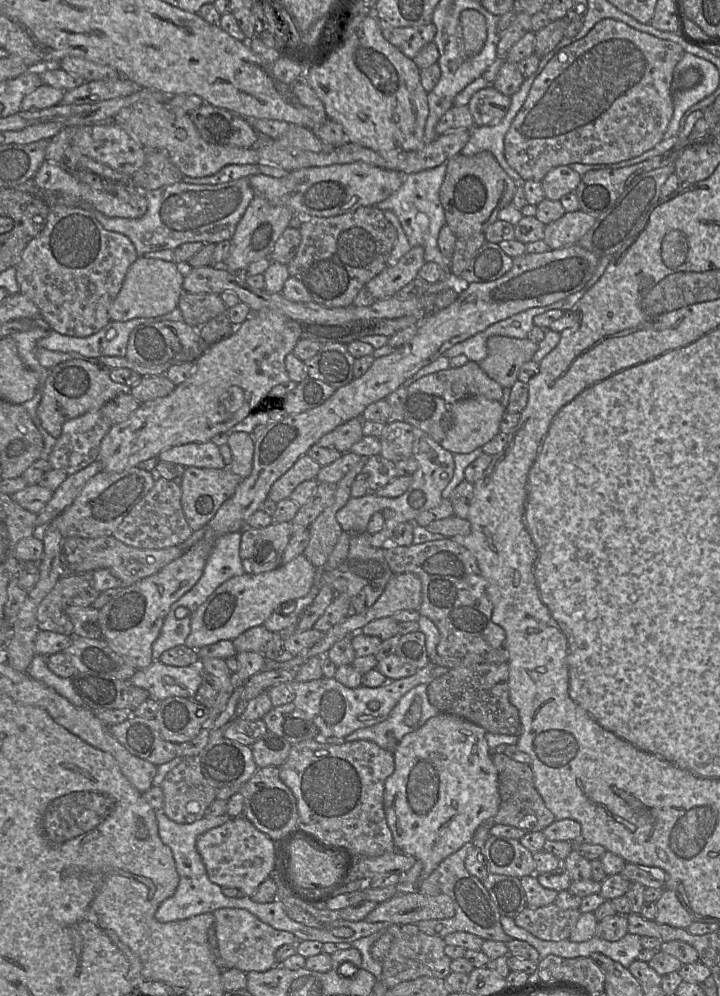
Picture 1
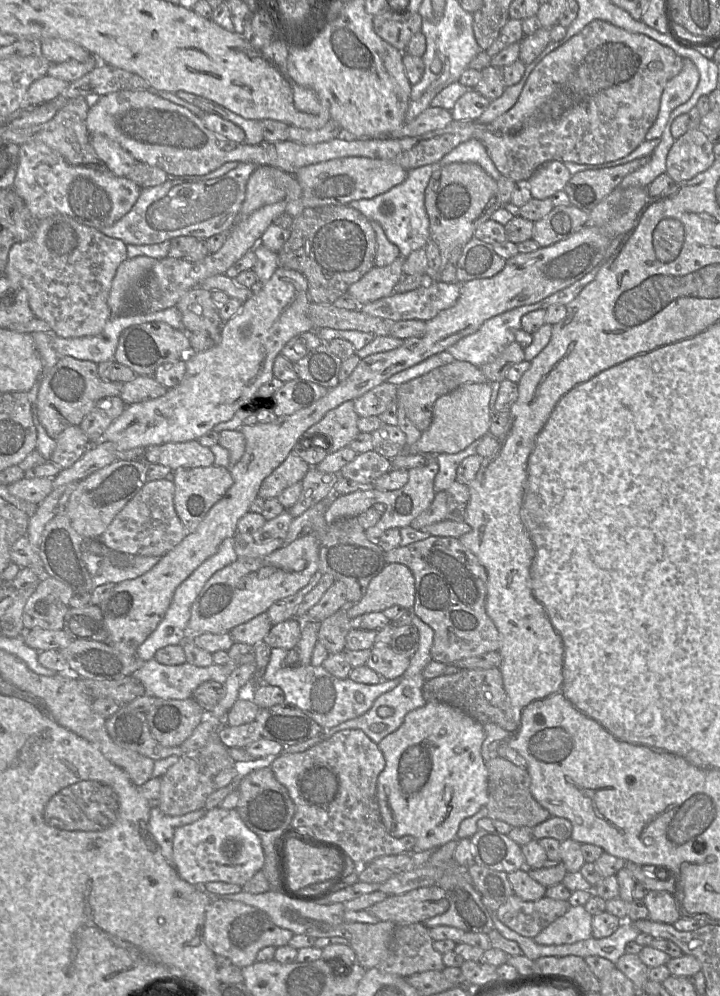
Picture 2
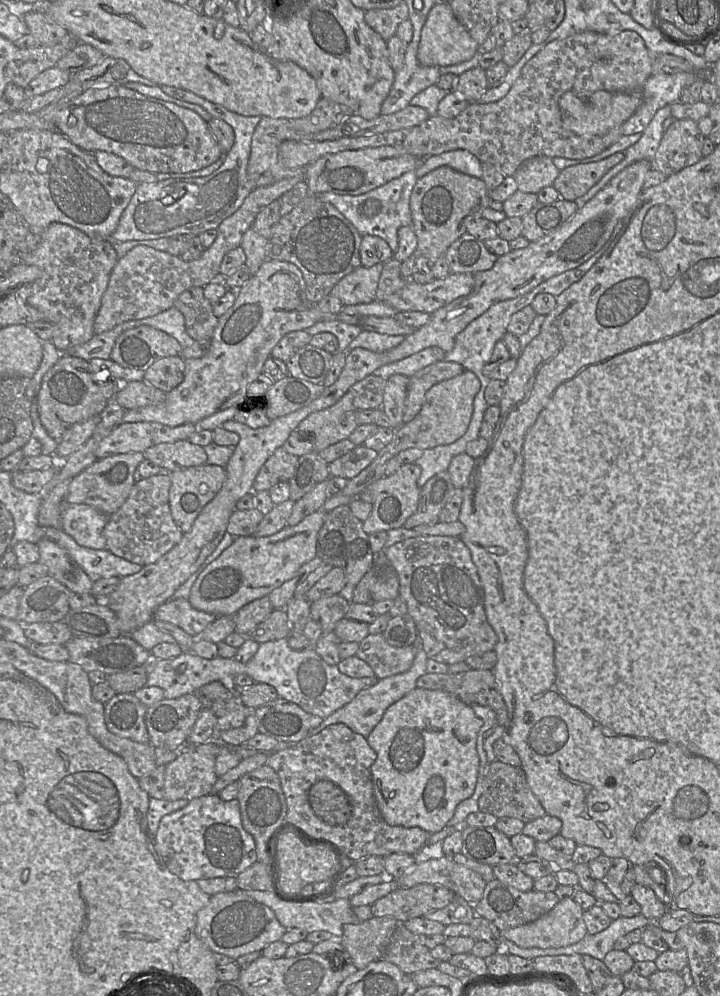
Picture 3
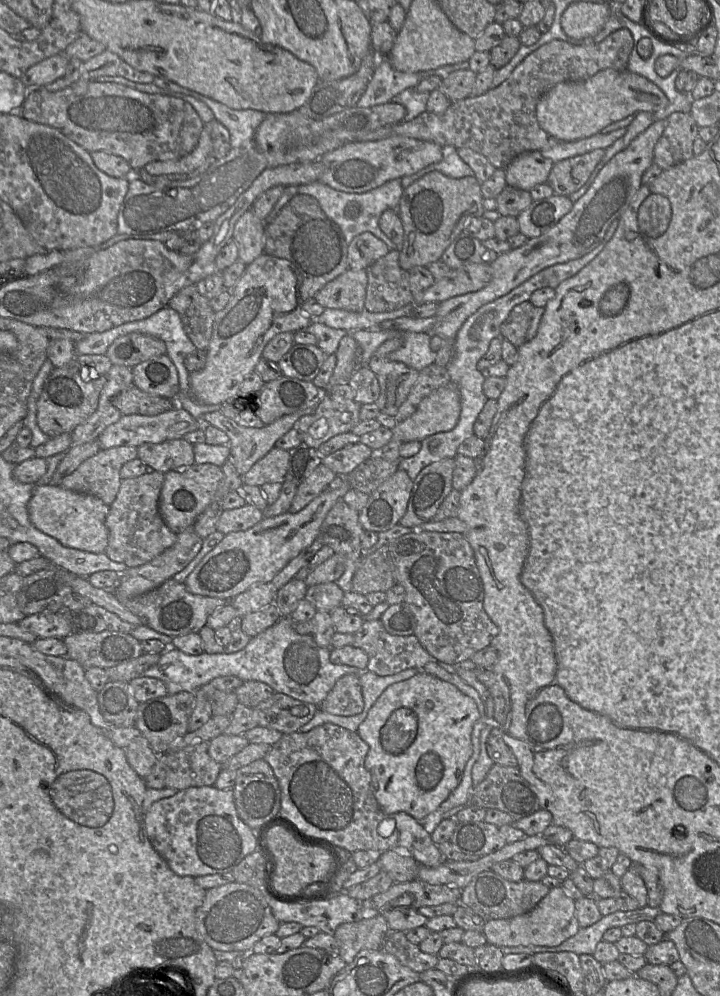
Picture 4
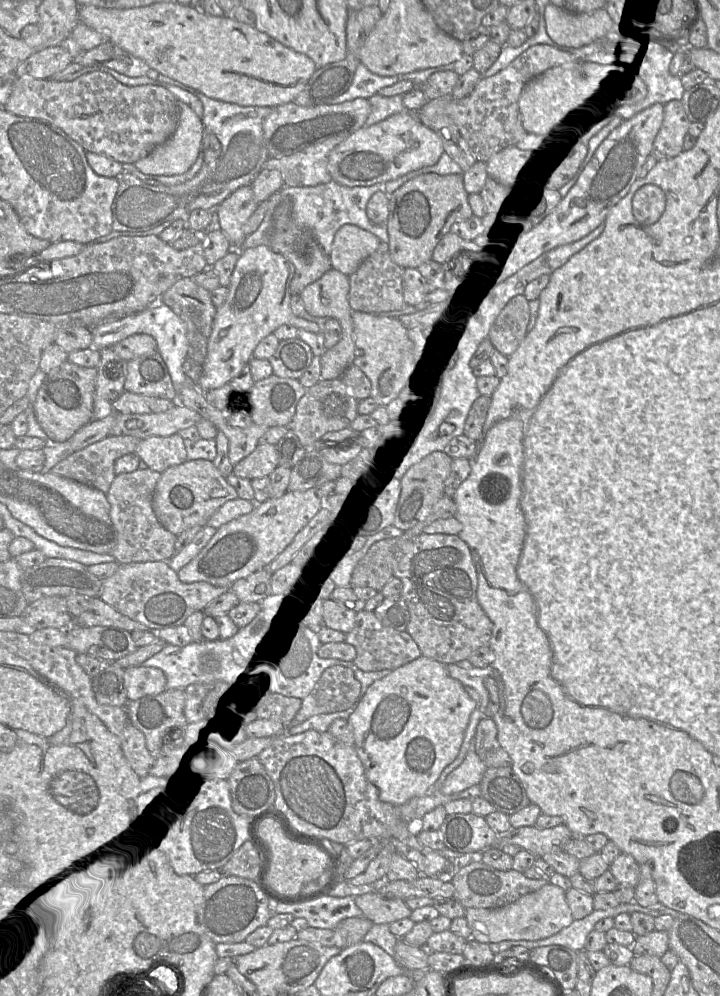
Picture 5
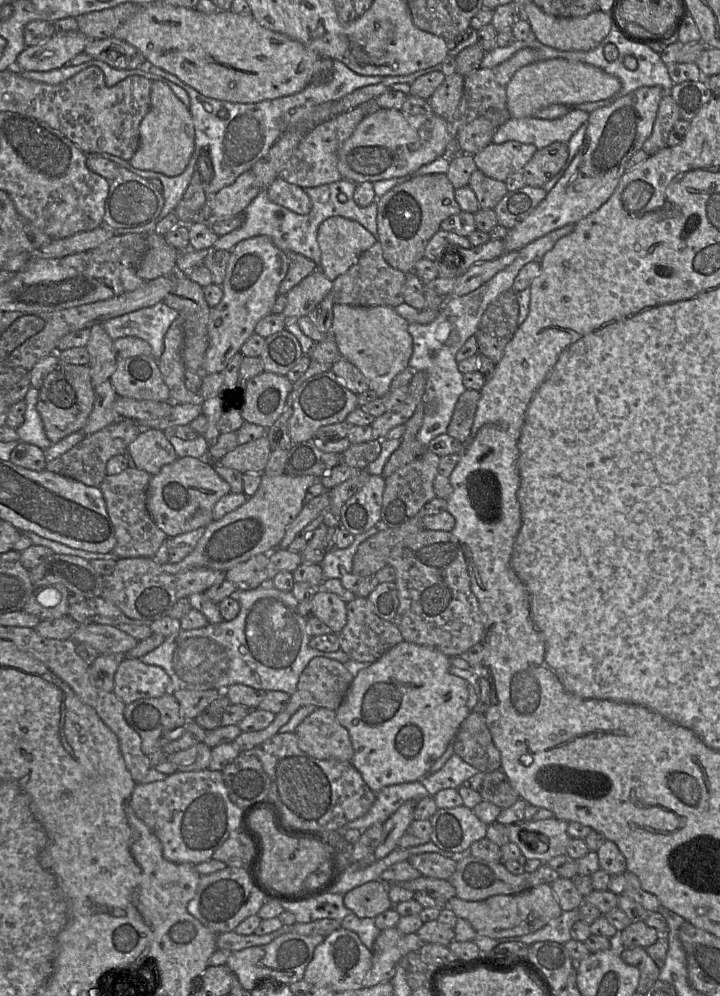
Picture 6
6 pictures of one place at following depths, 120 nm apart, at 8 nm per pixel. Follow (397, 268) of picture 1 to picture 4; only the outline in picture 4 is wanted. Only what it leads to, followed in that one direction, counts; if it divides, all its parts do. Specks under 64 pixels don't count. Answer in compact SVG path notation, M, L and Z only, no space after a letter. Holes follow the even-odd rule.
M348 269L327 283L313 299L325 309L361 311L364 309L367 281L366 270Z

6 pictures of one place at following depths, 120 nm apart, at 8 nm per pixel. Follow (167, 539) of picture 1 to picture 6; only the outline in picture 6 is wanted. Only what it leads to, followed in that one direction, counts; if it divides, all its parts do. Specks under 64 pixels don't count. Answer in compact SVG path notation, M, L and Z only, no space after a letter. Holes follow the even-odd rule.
M128 467L116 475L106 475L99 489L113 525L116 545L113 553L119 559L153 558L168 536L152 520L146 505L146 495L151 475L144 470Z

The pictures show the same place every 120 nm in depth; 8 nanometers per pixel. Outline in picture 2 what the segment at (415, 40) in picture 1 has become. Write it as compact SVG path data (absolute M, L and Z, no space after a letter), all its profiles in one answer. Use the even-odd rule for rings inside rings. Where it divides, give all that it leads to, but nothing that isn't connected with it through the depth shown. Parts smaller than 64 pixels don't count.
M418 13L405 21L373 17L372 25L373 30L381 39L399 51L406 51L411 37L421 32L422 17Z

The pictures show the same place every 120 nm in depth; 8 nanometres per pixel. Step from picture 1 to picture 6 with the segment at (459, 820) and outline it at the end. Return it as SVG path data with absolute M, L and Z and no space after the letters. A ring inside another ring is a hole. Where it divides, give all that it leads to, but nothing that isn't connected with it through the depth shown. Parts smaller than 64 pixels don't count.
M402 641L354 676L344 700L335 711L336 719L349 732L353 766L374 793L390 785L420 781L453 743L470 710L467 707L468 682L453 675L450 666L450 657L442 652Z

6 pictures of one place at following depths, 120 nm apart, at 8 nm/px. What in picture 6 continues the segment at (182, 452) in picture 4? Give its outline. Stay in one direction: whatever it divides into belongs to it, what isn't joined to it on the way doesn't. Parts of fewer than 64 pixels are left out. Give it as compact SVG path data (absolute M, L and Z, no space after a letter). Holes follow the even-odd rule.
M143 429L129 444L126 454L131 457L137 469L144 470L151 476L178 459L169 441L169 433L157 429Z

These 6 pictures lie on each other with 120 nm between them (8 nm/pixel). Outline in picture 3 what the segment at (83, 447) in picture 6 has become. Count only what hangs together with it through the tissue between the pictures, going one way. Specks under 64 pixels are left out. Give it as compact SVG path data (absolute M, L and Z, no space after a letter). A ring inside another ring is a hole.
M142 452L115 454L97 459L70 480L67 502L70 504L88 504L107 516L113 514L128 498L136 482L134 473L144 459Z

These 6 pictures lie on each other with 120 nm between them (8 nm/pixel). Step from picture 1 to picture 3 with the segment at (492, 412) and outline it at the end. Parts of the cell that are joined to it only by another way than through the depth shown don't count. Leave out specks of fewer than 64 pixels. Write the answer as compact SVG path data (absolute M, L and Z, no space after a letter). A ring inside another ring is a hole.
M466 369L460 375L431 387L426 393L423 406L418 415L410 422L395 428L392 441L377 452L376 458L369 466L354 478L349 479L346 487L340 493L346 496L358 497L370 485L385 475L387 462L403 450L410 448L426 450L457 441L468 429L473 414L474 398L480 388L481 382L477 375Z

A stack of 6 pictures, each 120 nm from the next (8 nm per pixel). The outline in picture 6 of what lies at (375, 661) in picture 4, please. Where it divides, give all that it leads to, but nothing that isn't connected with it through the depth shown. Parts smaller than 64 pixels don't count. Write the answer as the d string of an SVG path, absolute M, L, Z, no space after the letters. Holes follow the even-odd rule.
M358 597L346 604L347 623L339 632L340 649L352 660L373 663L395 645L404 641L400 630L394 623L383 620L373 611L373 605L367 598Z

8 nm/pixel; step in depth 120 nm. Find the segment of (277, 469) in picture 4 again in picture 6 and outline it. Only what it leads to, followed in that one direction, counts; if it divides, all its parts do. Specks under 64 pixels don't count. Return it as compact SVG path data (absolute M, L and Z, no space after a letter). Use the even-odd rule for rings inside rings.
M267 437L239 445L227 453L219 464L242 474L264 473L272 448Z

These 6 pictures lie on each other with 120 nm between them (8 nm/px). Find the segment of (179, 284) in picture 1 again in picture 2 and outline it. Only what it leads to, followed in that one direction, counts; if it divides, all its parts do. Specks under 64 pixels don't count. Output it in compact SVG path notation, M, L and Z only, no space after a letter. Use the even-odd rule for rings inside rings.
M137 256L119 265L108 297L112 317L131 313L134 288L147 279L156 261L152 257Z

